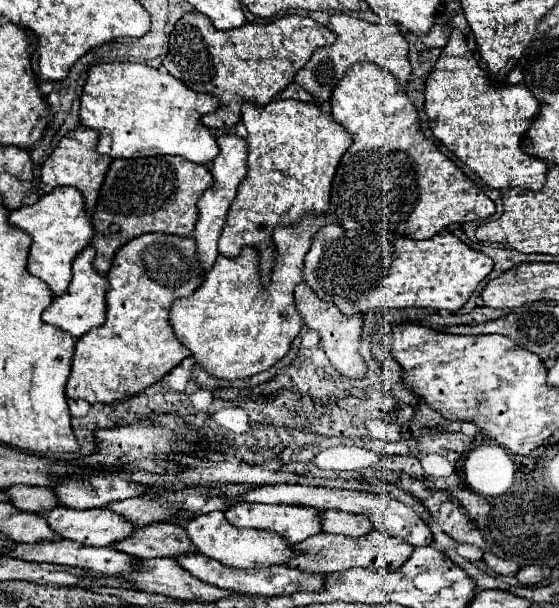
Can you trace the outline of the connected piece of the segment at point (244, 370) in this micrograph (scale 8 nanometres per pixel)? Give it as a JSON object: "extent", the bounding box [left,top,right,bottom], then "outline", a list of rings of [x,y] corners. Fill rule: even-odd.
{"extent":[170,215,328,381],"outline":[[[328,215],[320,219],[304,217],[304,221],[296,223],[292,229],[276,229],[272,239],[278,257],[266,289],[260,285],[256,249],[244,247],[236,259],[218,255],[202,285],[190,297],[172,303],[170,325],[178,341],[188,347],[190,357],[196,359],[196,365],[216,379],[236,381],[270,369],[288,353],[292,339],[304,325],[296,313],[292,291],[302,281],[304,255],[310,249],[312,235],[326,225],[326,219]]]}

